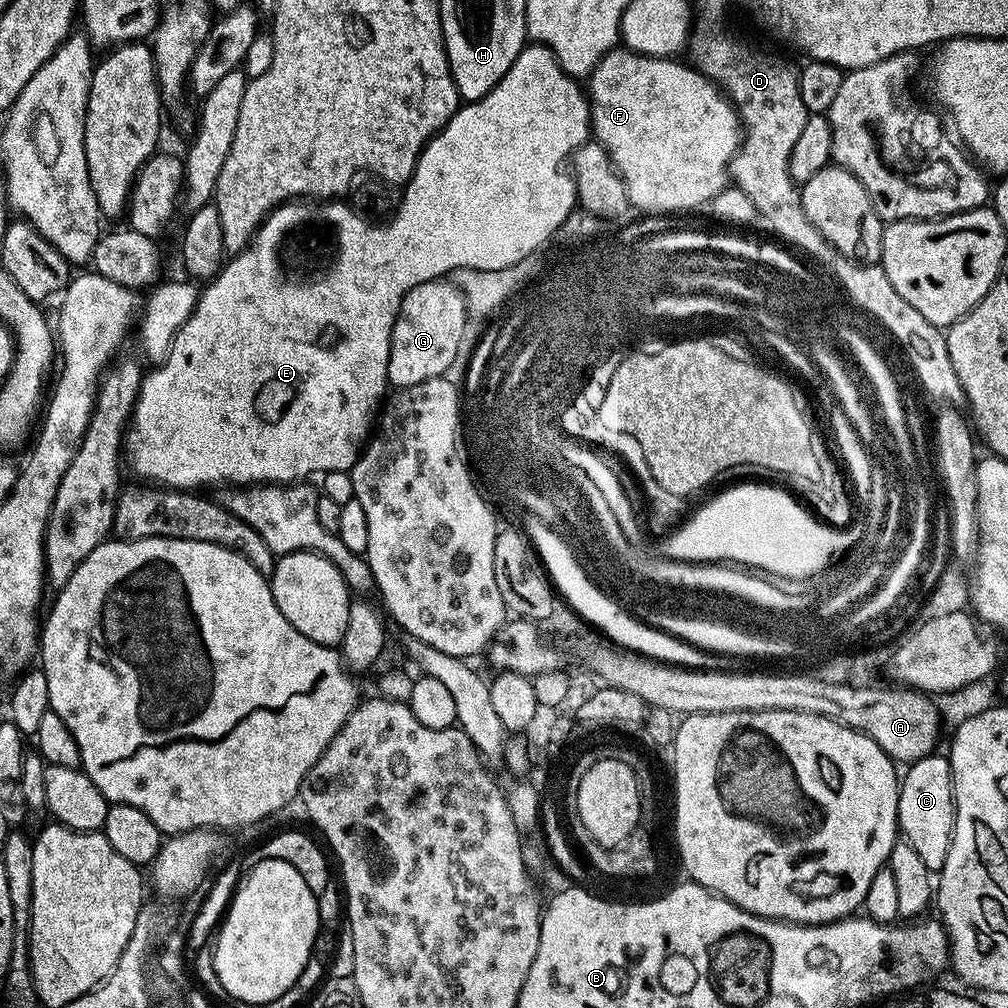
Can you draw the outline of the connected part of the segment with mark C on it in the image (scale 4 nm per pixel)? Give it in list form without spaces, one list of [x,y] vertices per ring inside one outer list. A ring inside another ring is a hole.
[[[933,754],[924,756],[921,760],[911,761],[907,768],[908,773],[905,776],[903,773],[900,780],[900,797],[898,798],[896,823],[903,839],[907,840],[910,846],[914,846],[914,851],[922,857],[922,862],[926,862],[926,866],[930,871],[936,874],[944,867],[946,854],[950,852],[952,831],[956,821],[956,799],[952,789],[952,764],[948,761],[947,755]]]

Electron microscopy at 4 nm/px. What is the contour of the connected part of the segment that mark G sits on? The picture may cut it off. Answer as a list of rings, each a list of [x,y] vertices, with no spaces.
[[[447,279],[431,280],[410,289],[404,296],[391,334],[387,362],[389,383],[397,389],[409,388],[418,382],[445,375],[457,358],[461,344],[463,347],[469,316],[468,301],[455,283]]]

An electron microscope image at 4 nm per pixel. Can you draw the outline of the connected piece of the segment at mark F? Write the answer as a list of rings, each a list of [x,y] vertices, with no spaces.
[[[617,46],[611,52],[606,53],[594,66],[591,76],[586,80],[586,95],[590,105],[590,132],[595,143],[601,144],[612,159],[620,177],[628,188],[628,202],[633,209],[641,208],[644,212],[684,212],[687,208],[696,208],[699,204],[707,205],[730,180],[730,165],[732,155],[740,151],[742,143],[742,125],[740,117],[732,101],[716,87],[713,80],[707,80],[701,72],[687,63],[679,64],[679,59],[665,58],[662,56],[639,56],[637,52],[631,52],[627,46]]]

